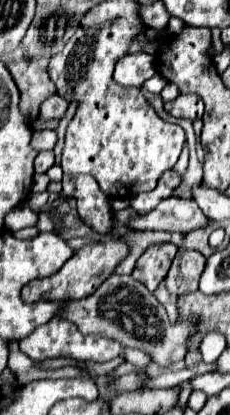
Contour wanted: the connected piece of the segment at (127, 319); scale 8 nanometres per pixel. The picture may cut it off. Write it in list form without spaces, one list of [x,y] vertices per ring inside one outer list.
[[[112,274],[94,294],[82,300],[64,302],[64,306],[58,310],[58,316],[66,318],[68,322],[74,322],[74,326],[82,334],[102,334],[120,342],[124,348],[140,348],[162,368],[180,362],[188,352],[188,324],[170,324],[166,310],[158,302],[158,298],[132,276]]]

